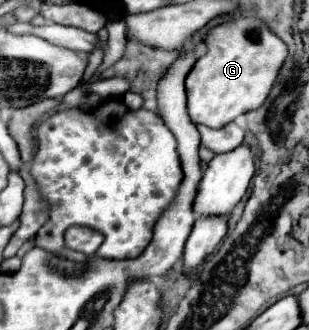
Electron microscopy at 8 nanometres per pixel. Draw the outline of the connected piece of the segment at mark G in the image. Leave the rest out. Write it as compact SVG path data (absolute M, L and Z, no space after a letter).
M240 18L212 28L204 36L206 54L186 76L188 114L194 124L222 128L238 116L260 108L288 56L286 44L256 18Z

